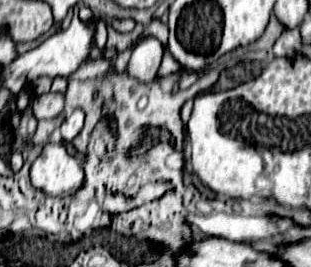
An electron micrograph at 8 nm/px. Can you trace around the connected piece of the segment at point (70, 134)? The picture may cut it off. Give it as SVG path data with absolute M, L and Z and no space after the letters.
M72 110L66 120L62 122L60 126L60 134L62 134L62 140L74 140L76 134L82 130L82 124L84 124L84 114L82 110Z

